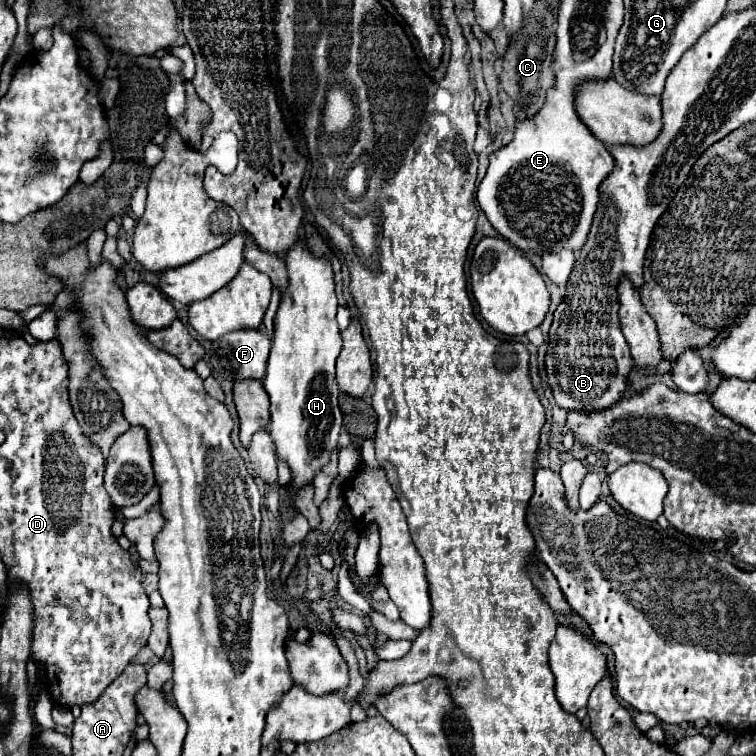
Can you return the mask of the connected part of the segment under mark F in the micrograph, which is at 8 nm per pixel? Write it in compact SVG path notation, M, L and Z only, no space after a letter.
M252 329L228 333L210 347L210 367L218 379L262 379L272 341Z

